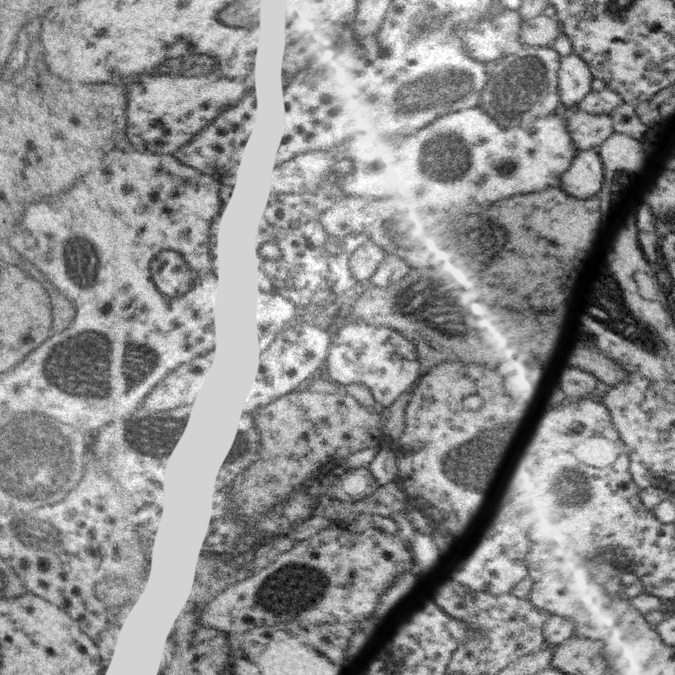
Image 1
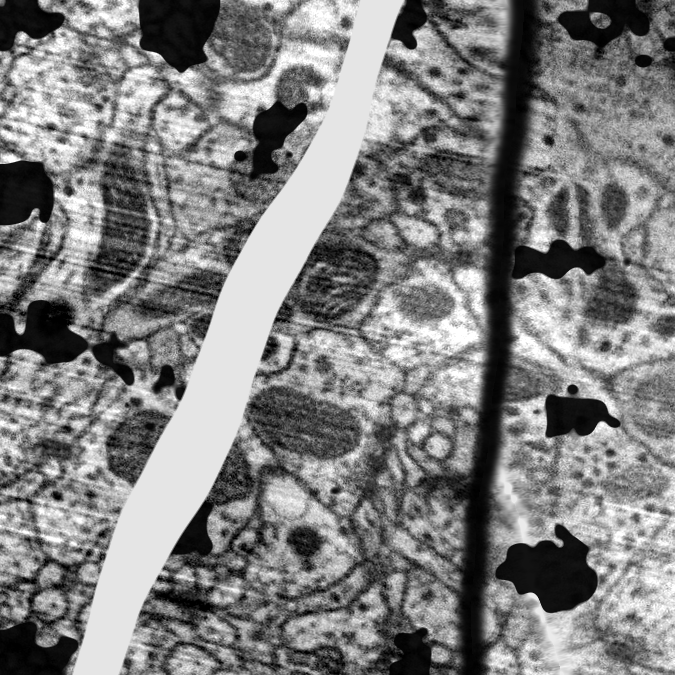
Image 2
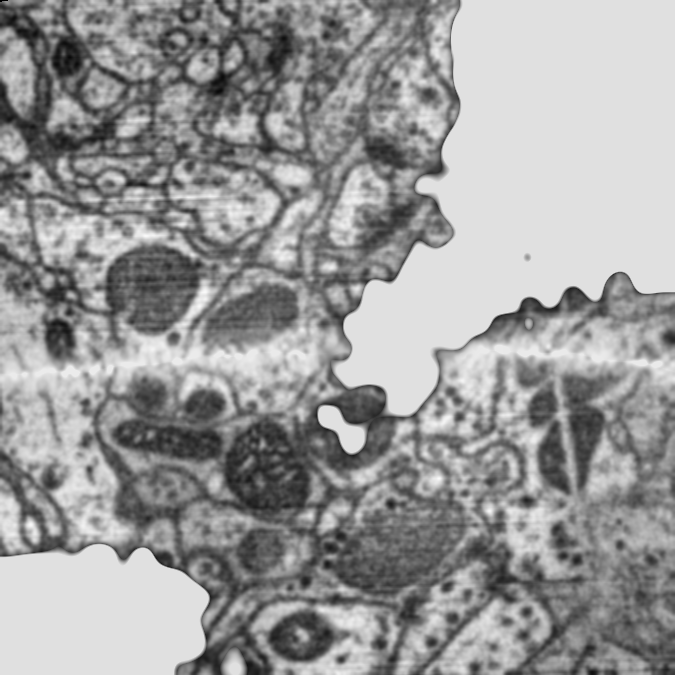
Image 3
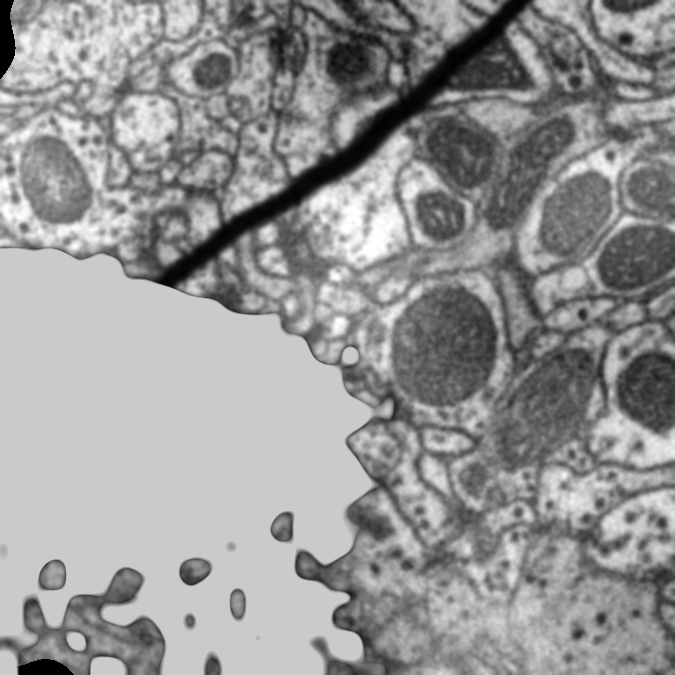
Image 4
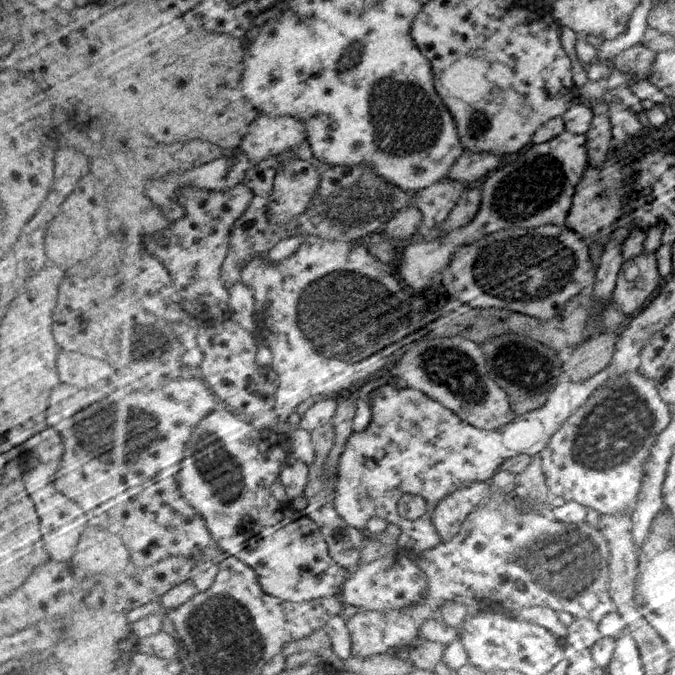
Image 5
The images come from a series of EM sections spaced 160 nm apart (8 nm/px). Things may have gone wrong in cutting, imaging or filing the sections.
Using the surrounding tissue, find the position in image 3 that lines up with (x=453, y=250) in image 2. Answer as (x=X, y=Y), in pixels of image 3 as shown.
(x=380, y=480)

